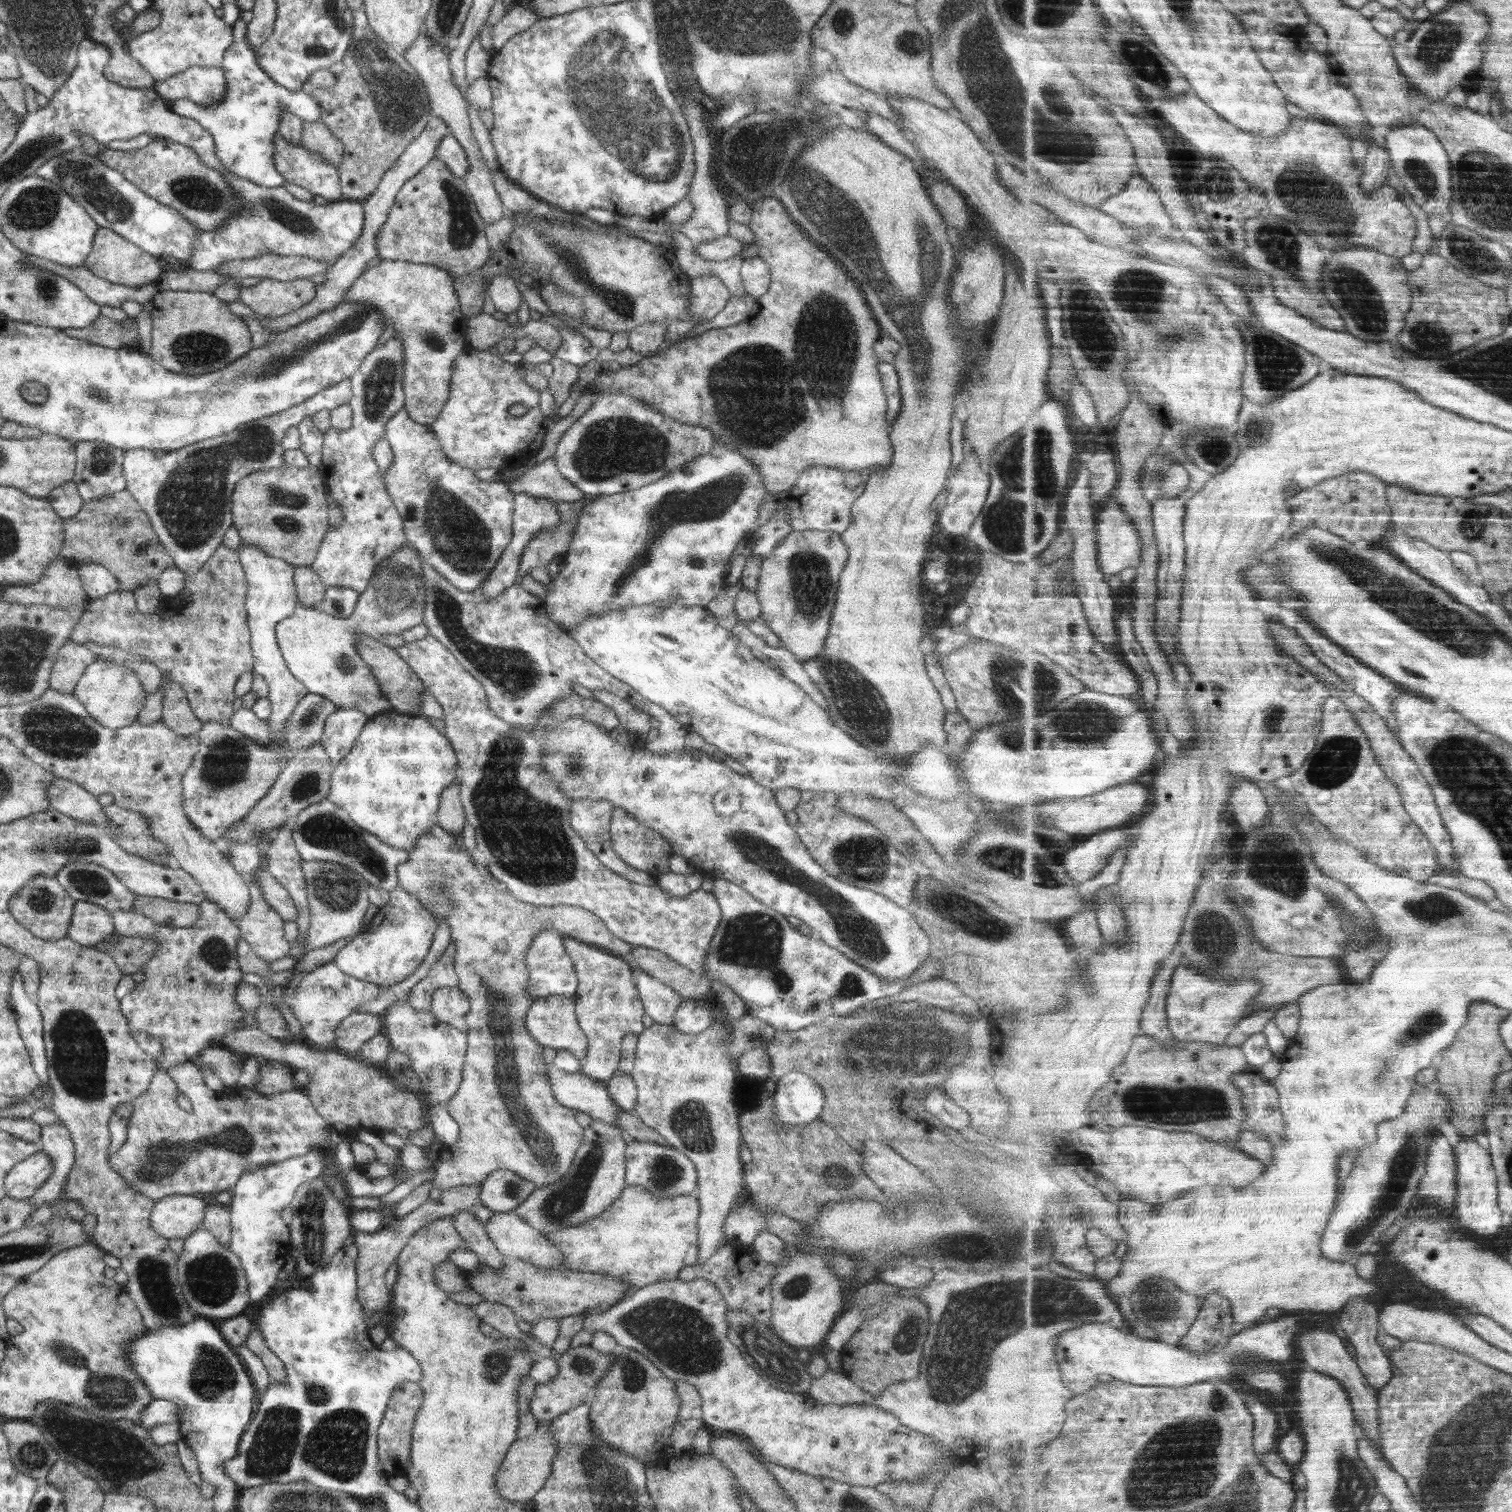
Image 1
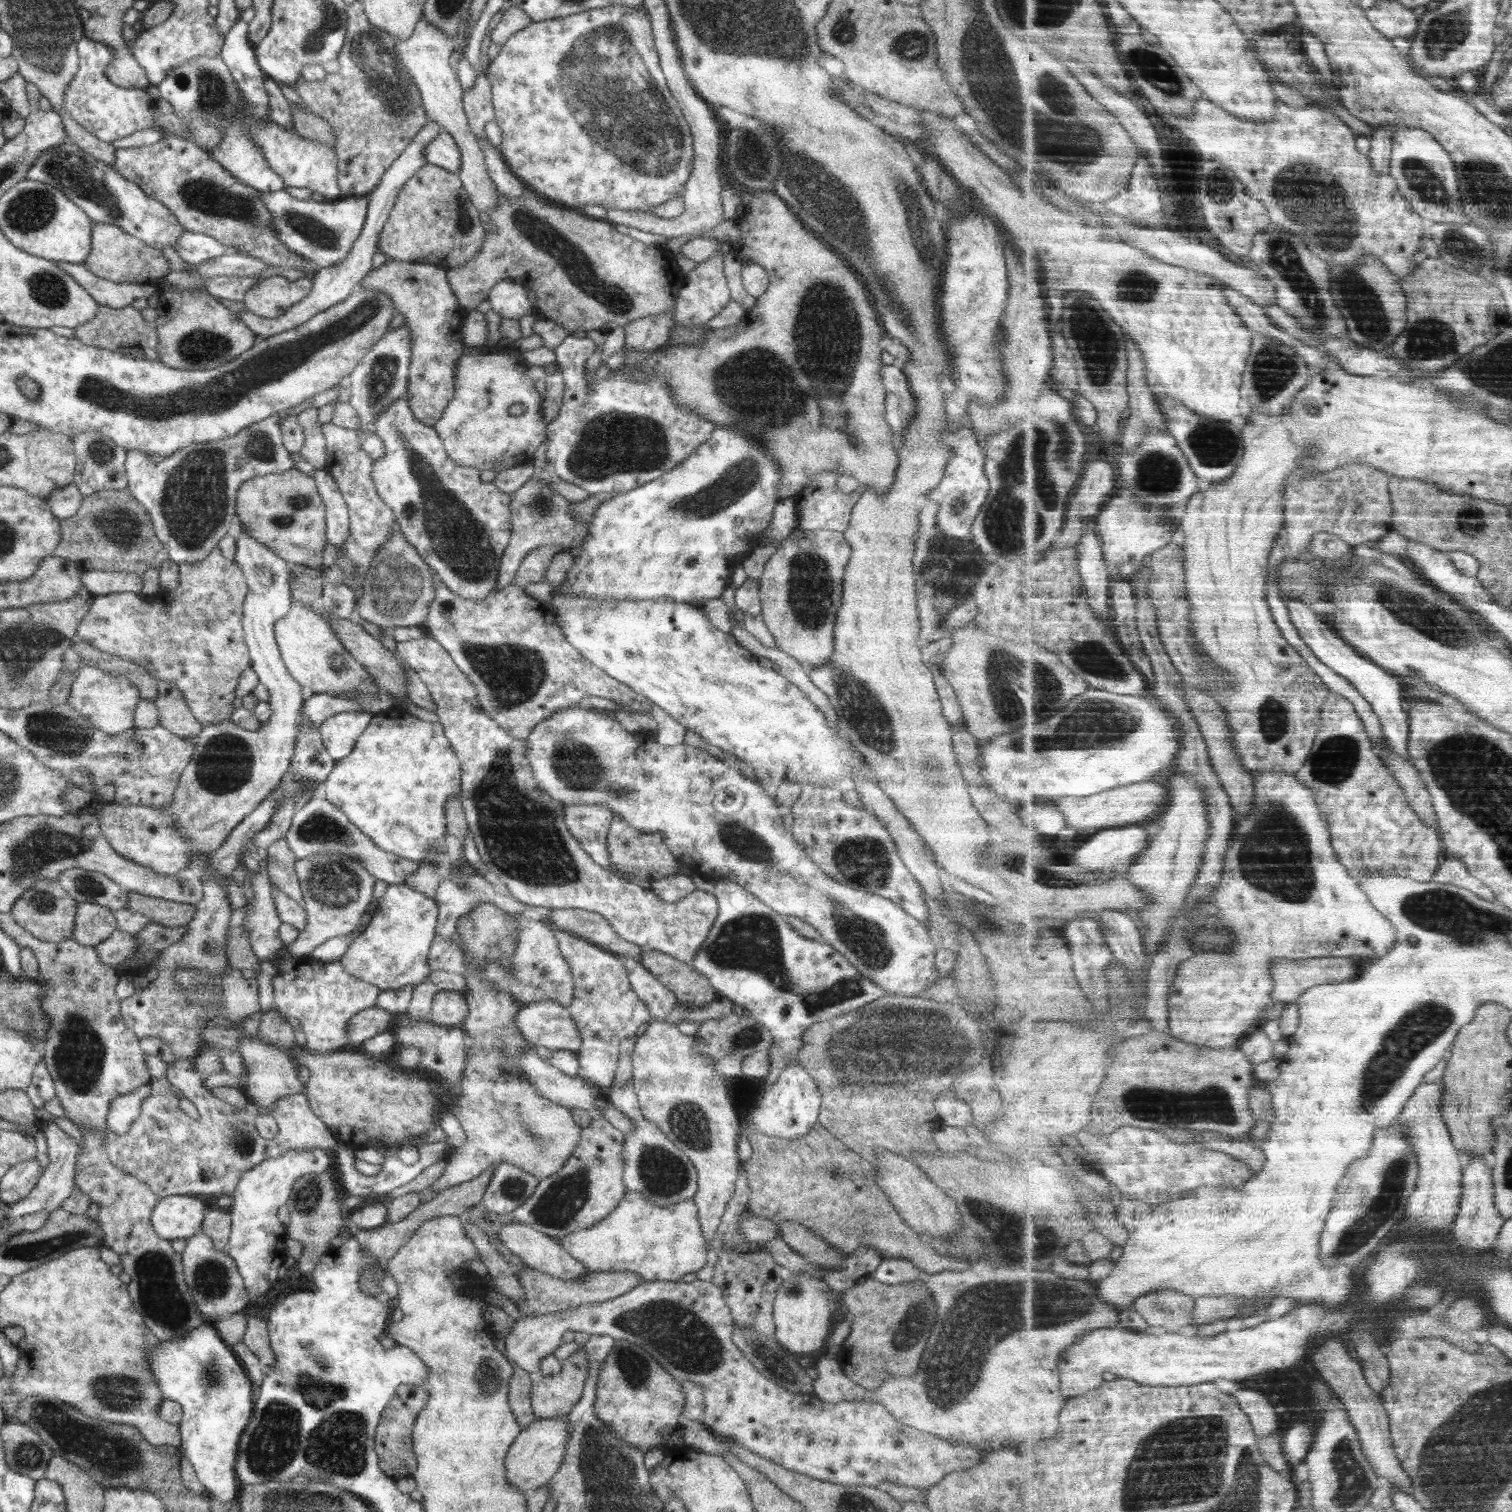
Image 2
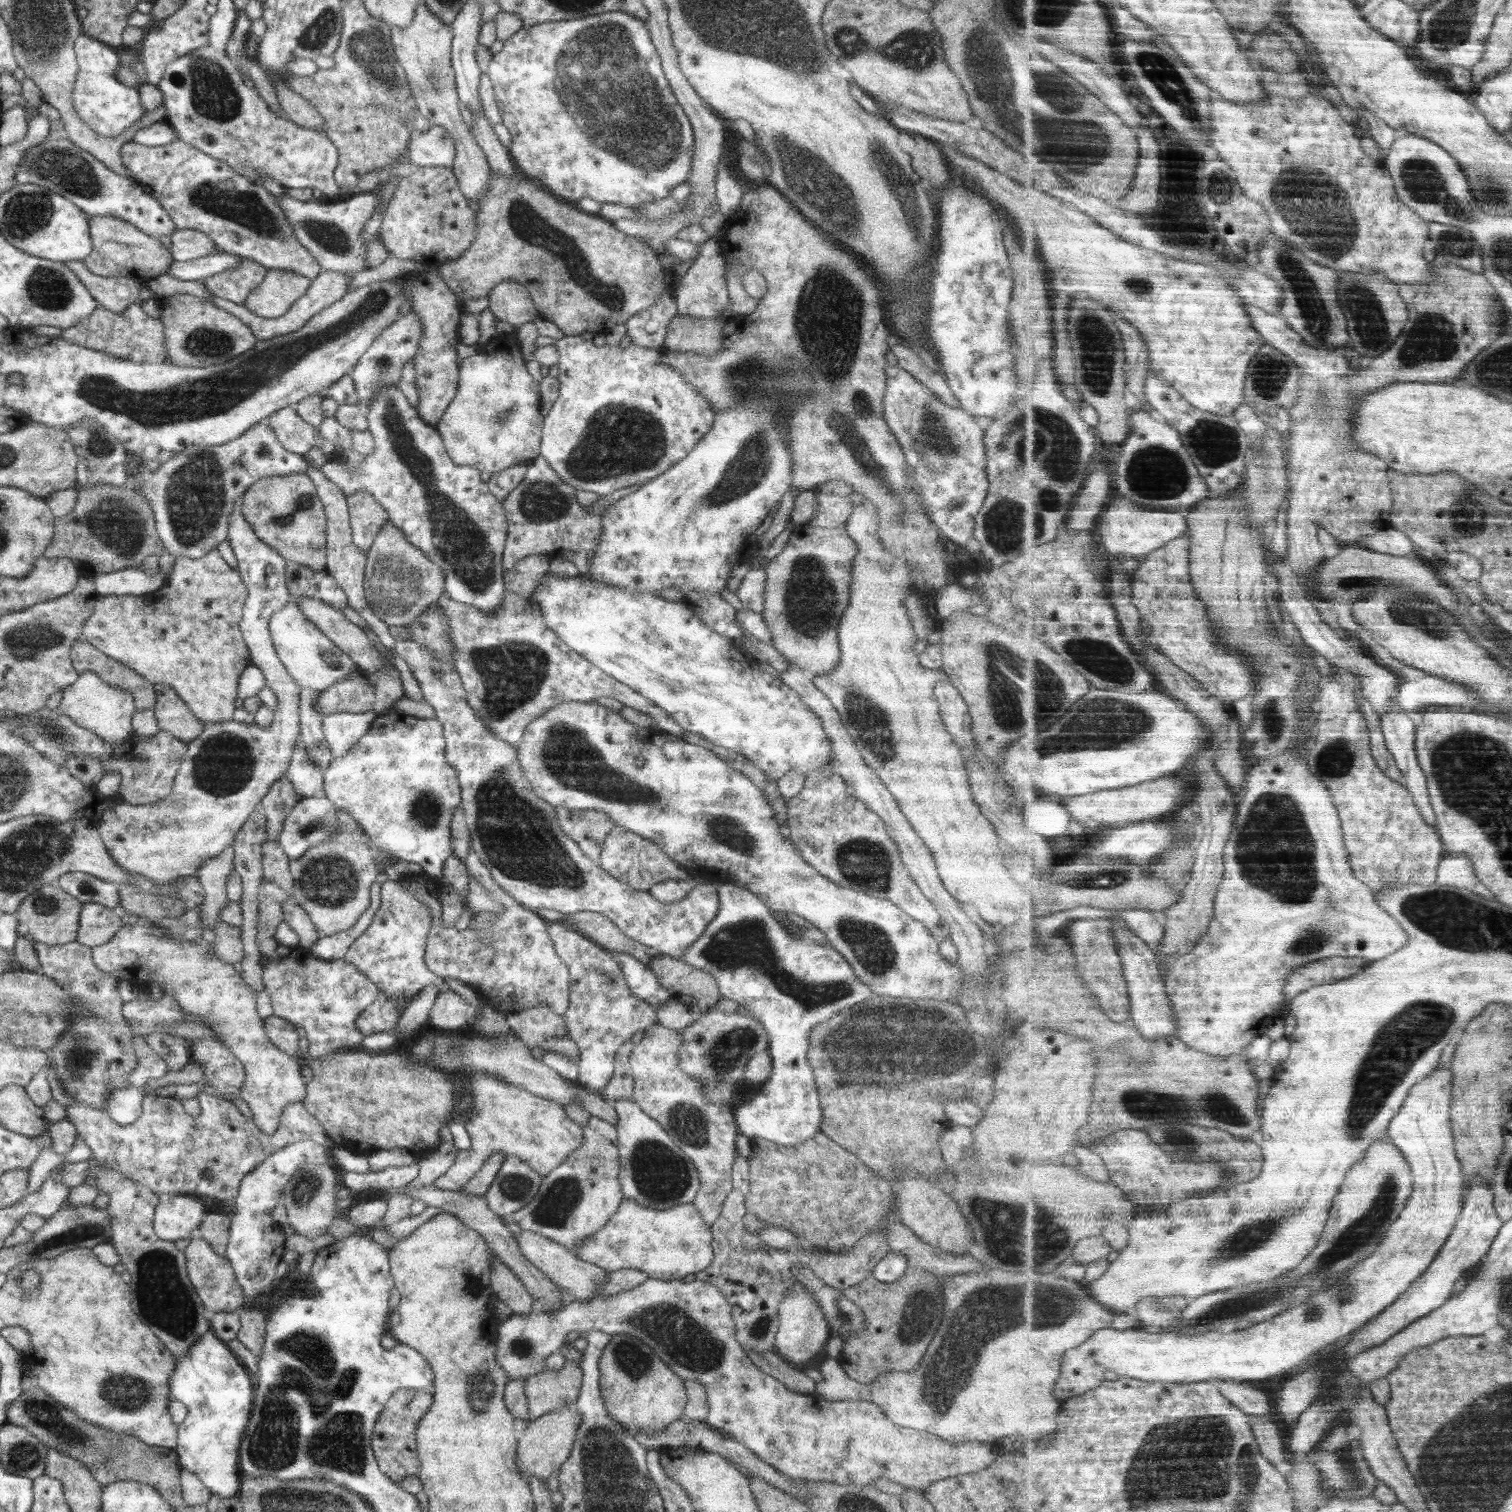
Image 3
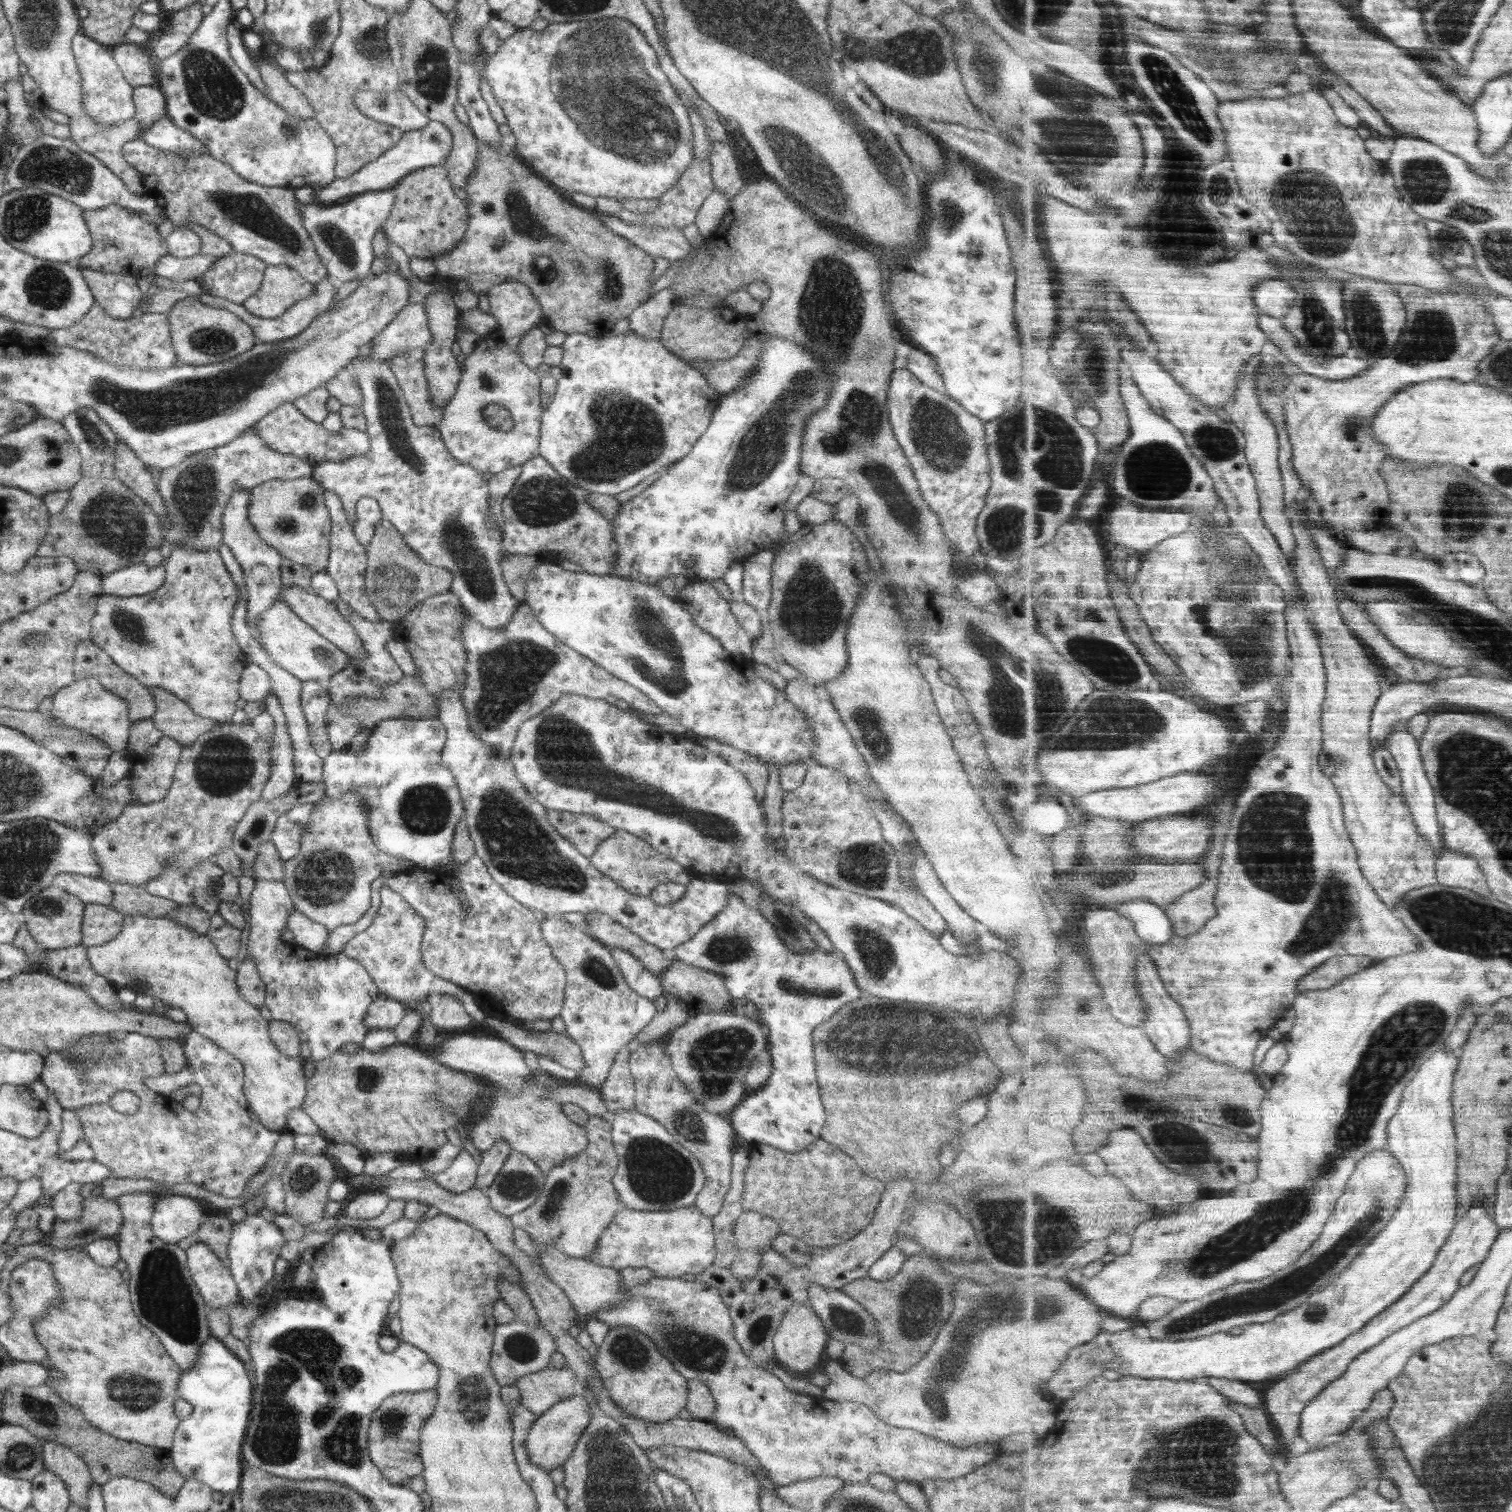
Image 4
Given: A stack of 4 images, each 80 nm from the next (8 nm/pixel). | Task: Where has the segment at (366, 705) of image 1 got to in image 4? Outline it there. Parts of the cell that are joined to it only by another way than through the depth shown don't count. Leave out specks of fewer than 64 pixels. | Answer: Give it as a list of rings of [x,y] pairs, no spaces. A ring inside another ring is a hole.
[[[384,517],[376,523],[372,540],[365,549],[367,554],[365,585],[368,597],[378,609],[382,621],[391,624],[399,622],[425,598],[448,592],[451,588],[452,573],[447,568],[424,562]],[[282,599],[259,614],[257,631],[268,654],[302,683],[305,680],[325,683],[349,663],[350,657],[347,654],[306,624]]]

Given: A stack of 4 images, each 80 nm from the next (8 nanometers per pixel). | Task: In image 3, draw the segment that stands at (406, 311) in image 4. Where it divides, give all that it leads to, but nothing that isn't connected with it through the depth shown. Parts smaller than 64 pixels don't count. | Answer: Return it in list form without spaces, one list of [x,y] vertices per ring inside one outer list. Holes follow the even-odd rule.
[[[412,310],[385,328],[368,348],[368,351],[358,359],[350,375],[358,395],[357,404],[363,406],[365,412],[368,411],[371,398],[375,396],[375,392],[379,392],[385,384],[397,385],[400,383],[403,364],[406,364],[406,361],[413,358],[418,352],[421,334],[419,316]]]

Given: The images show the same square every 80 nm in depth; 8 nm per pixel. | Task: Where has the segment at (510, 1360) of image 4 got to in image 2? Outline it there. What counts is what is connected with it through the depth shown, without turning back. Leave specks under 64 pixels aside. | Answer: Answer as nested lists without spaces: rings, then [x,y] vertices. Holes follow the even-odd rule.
[[[696,1279],[692,1282],[678,1281],[660,1281],[650,1280],[640,1282],[638,1286],[635,1286],[630,1292],[623,1294],[622,1296],[616,1296],[612,1300],[608,1300],[602,1303],[588,1303],[586,1305],[580,1305],[574,1309],[566,1309],[564,1312],[538,1315],[538,1317],[522,1316],[522,1319],[513,1321],[512,1327],[507,1332],[502,1333],[506,1338],[506,1347],[504,1354],[511,1360],[514,1366],[519,1366],[520,1369],[526,1371],[528,1374],[531,1372],[538,1372],[540,1370],[541,1360],[548,1355],[552,1355],[553,1352],[561,1346],[562,1335],[567,1330],[574,1330],[575,1332],[586,1332],[590,1335],[606,1335],[615,1340],[625,1340],[626,1342],[632,1342],[642,1348],[646,1349],[657,1361],[662,1365],[674,1378],[677,1380],[689,1380],[695,1382],[703,1388],[703,1397],[705,1398],[705,1411],[703,1423],[706,1427],[709,1427],[714,1434],[718,1437],[733,1440],[736,1443],[740,1443],[744,1448],[748,1448],[754,1454],[771,1460],[788,1470],[795,1473],[800,1473],[809,1476],[813,1479],[825,1480],[842,1486],[854,1486],[864,1485],[877,1487],[878,1484],[884,1481],[888,1481],[894,1484],[901,1484],[904,1486],[911,1486],[919,1489],[928,1489],[933,1484],[936,1484],[942,1477],[949,1472],[966,1470],[972,1468],[977,1462],[982,1461],[982,1454],[978,1454],[972,1446],[968,1444],[952,1444],[946,1442],[942,1438],[938,1438],[935,1434],[928,1434],[916,1430],[915,1428],[902,1424],[899,1420],[896,1420],[882,1404],[872,1401],[838,1401],[836,1403],[822,1402],[818,1397],[813,1394],[806,1393],[791,1393],[782,1386],[775,1384],[773,1380],[762,1376],[755,1368],[750,1364],[750,1361],[741,1353],[741,1350],[734,1344],[731,1339],[733,1337],[733,1330],[735,1329],[732,1312],[726,1302],[724,1301],[723,1292],[721,1288],[718,1288],[712,1281],[703,1281]]]

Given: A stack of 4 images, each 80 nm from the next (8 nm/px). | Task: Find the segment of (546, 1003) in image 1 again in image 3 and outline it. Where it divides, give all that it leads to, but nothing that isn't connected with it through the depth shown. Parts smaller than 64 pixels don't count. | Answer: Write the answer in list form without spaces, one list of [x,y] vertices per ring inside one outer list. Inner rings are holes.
[[[540,1005],[525,1011],[510,1012],[506,1022],[525,1045],[536,1047],[549,1038],[568,1036],[569,1030],[563,1015]]]

